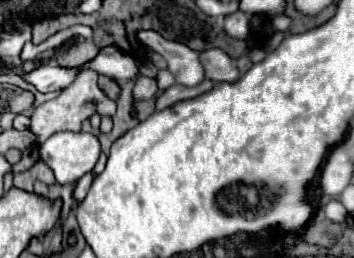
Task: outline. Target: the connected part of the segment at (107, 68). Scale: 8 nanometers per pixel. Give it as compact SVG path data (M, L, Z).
M97 53L97 57L93 57L85 69L93 69L99 75L107 75L117 79L119 83L125 83L127 79L133 79L137 73L137 65L135 59L127 53L113 53L113 55L105 55L105 53Z

